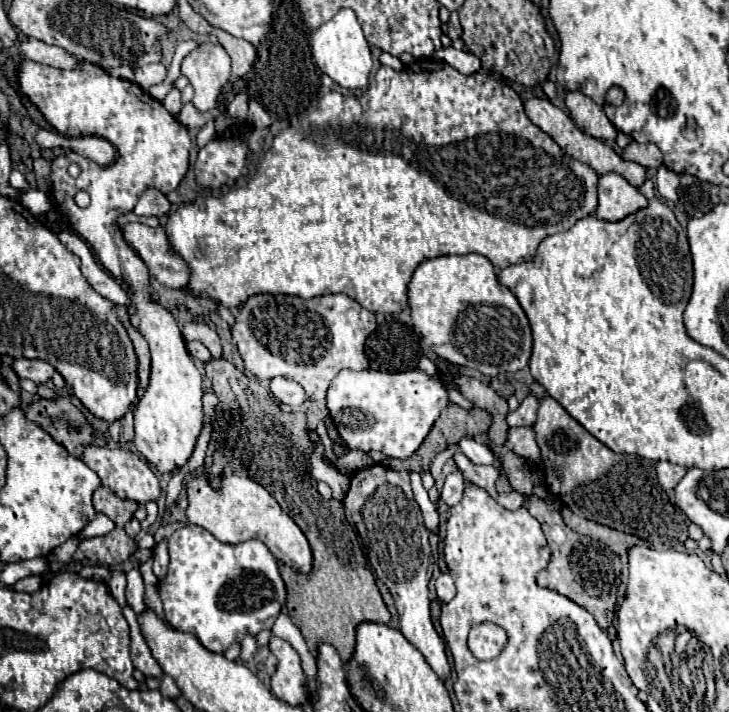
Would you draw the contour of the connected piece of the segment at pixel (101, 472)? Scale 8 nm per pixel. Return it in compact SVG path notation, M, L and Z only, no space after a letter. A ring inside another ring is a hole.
M87 447L83 453L83 461L99 475L103 487L111 487L115 491L115 495L119 495L121 499L133 499L137 503L147 503L151 499L157 499L161 493L159 487L159 477L151 471L151 467L147 465L147 461L125 449L125 447Z

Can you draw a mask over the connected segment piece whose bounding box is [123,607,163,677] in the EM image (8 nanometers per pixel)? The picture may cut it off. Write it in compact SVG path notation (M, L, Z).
M131 607L123 609L123 615L131 627L131 659L135 669L139 669L145 677L159 677L163 673L163 669L159 667L159 663L153 659L149 645L145 643L143 635L141 635L141 627L137 621L137 615Z

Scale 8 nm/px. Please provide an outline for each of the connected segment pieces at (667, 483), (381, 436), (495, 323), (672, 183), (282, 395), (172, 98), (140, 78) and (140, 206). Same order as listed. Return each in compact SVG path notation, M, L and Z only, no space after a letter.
M659 461L657 463L657 479L661 483L661 487L665 491L671 491L677 487L677 483L683 479L685 475L685 467L679 467L679 465L673 465L669 461Z
M343 369L327 389L329 415L349 449L381 451L387 457L405 459L413 455L439 419L439 411L449 403L439 377L427 377L413 369L405 373L349 371Z
M479 253L443 255L423 261L415 269L415 275L409 283L409 307L415 329L423 335L425 343L433 345L433 351L449 363L475 369L487 377L497 377L499 373L513 373L527 367L529 363L533 351L529 319L517 297L497 281L493 263Z
M659 167L657 171L657 191L661 193L661 197L665 197L667 201L673 201L675 205L679 203L677 197L677 187L679 187L679 175L667 167Z
M273 377L271 379L271 393L279 403L285 403L293 409L301 407L307 401L303 387L291 379L285 379L285 377Z
M173 87L173 89L167 93L167 97L163 99L163 105L165 105L165 109L167 109L171 115L177 115L177 113L181 111L181 107L183 107L179 89L175 89L175 87Z
M151 63L151 65L143 65L143 67L135 69L135 79L133 81L147 91L151 85L163 83L165 77L167 77L165 65L163 63Z
M147 187L143 191L143 195L139 197L139 201L137 201L133 211L137 215L155 215L155 217L161 219L161 217L165 217L171 211L171 203L161 191L157 191L153 187Z

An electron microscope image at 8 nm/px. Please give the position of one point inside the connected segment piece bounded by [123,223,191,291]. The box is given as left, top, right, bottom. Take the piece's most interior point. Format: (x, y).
(152, 245)

